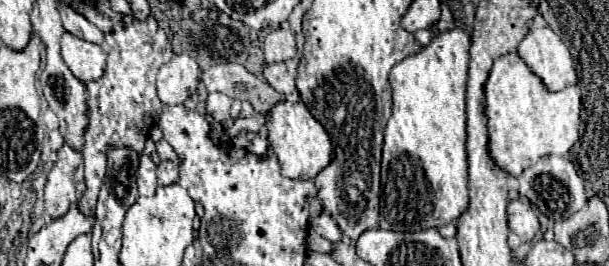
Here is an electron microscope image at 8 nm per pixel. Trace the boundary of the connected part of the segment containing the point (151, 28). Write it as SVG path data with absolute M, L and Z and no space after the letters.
M153 16L137 20L123 30L113 30L105 34L101 44L107 54L107 68L99 80L87 82L87 106L89 106L89 124L85 130L83 160L85 160L85 184L87 190L79 202L83 206L95 208L99 188L107 170L107 156L113 148L129 148L131 152L141 154L143 144L151 128L159 122L163 104L155 92L155 78L159 68L171 60L173 50L167 34L159 28Z

